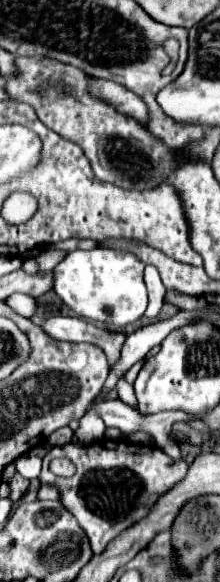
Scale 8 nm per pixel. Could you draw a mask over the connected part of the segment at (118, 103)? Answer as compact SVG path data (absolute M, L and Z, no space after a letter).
M90 77L88 93L96 95L96 97L102 97L102 101L108 101L108 105L112 105L118 113L130 115L136 121L144 123L148 119L148 111L146 111L144 101L138 95L134 95L132 91L128 91L126 87L114 83L114 81L104 81L104 79Z

